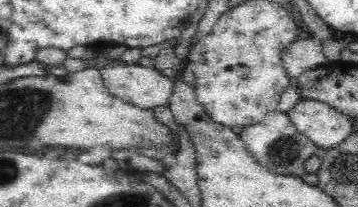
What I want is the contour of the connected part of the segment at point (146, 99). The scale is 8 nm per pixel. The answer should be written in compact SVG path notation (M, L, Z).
M109 60L100 73L111 95L142 110L168 106L176 80L153 68Z

